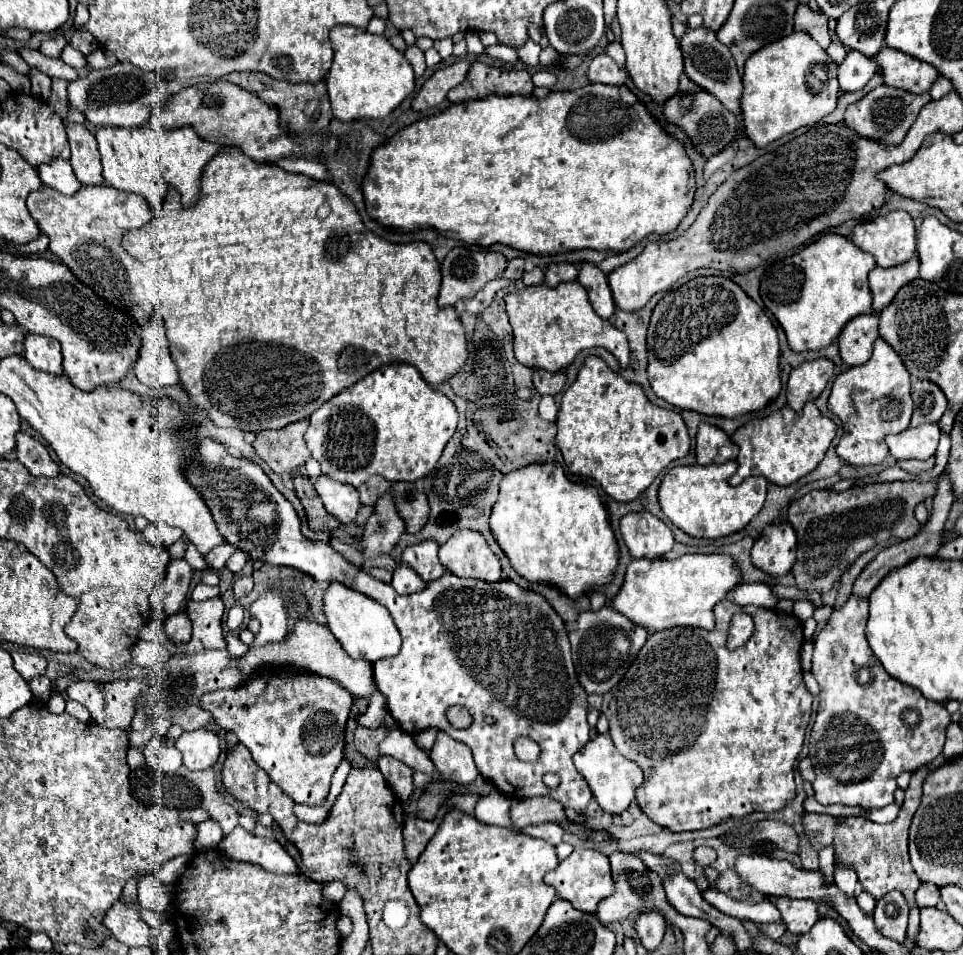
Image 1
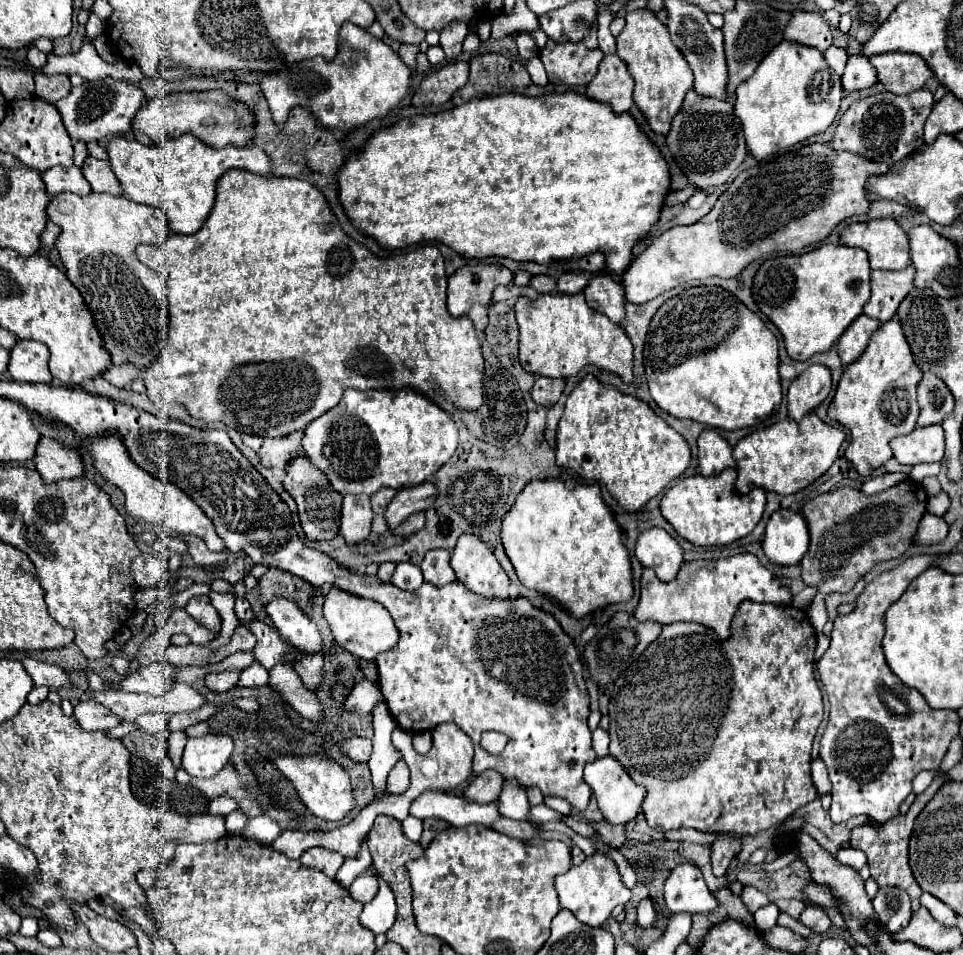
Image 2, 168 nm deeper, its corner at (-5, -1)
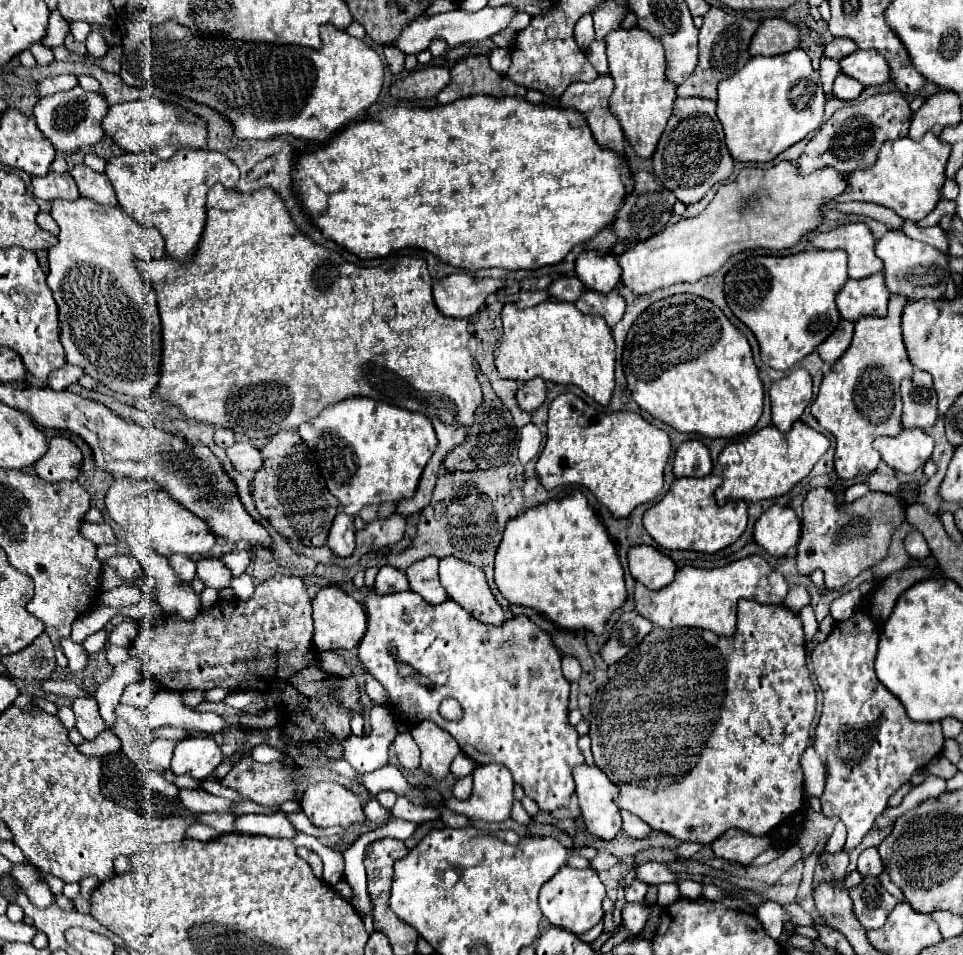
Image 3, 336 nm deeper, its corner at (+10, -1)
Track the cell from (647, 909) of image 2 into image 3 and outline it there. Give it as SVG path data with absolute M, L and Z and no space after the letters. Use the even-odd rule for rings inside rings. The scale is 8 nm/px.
M632 881L632 885L626 889L626 901L628 903L642 903L642 899L646 897L648 885L642 881Z

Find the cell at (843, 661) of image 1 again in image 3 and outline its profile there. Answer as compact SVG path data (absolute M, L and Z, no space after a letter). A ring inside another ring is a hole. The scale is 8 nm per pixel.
M868 605L860 607L850 619L834 625L832 633L826 641L818 643L812 649L812 665L816 681L824 693L824 707L820 715L820 723L814 731L814 751L826 765L826 787L820 797L824 817L838 817L848 827L848 839L844 851L850 853L862 837L874 825L874 819L886 809L886 801L894 795L904 783L910 781L910 775L916 769L928 765L928 761L942 751L944 735L940 721L932 723L916 723L910 721L904 705L896 699L888 689L876 679L874 673L874 657L878 645L878 627L870 617Z

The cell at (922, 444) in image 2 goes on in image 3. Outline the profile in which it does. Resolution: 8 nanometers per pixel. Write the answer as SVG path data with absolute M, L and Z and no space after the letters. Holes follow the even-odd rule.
M902 429L896 437L878 437L874 447L880 451L882 461L902 473L912 473L922 467L934 449L934 439L920 429Z

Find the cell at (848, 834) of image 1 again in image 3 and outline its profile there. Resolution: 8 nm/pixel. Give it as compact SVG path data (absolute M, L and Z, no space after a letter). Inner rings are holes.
M870 847L870 849L866 849L866 851L860 853L860 857L858 857L858 871L864 877L868 877L868 875L878 877L884 871L884 863L880 859L878 847Z

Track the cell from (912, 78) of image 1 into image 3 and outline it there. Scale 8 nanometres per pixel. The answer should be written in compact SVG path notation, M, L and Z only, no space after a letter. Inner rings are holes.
M872 49L866 51L856 51L840 61L840 69L858 79L862 85L874 85L880 87L890 81L890 65L888 61Z

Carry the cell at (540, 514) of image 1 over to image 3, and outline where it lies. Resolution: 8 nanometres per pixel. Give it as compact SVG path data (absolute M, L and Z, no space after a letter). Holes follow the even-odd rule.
M582 491L562 499L548 499L524 511L518 519L510 519L496 549L494 571L496 585L510 603L532 607L562 629L590 629L602 633L610 613L626 601L624 569L616 555L616 547Z

